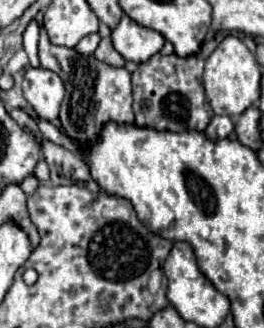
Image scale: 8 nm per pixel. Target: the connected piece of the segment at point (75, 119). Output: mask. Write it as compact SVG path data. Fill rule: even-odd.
M41 30L39 38L39 60L41 68L53 70L65 84L65 98L61 102L61 126L69 138L91 142L105 122L133 124L133 94L131 94L131 74L125 68L109 66L95 56L81 56L75 48L63 48L49 42L47 32Z

